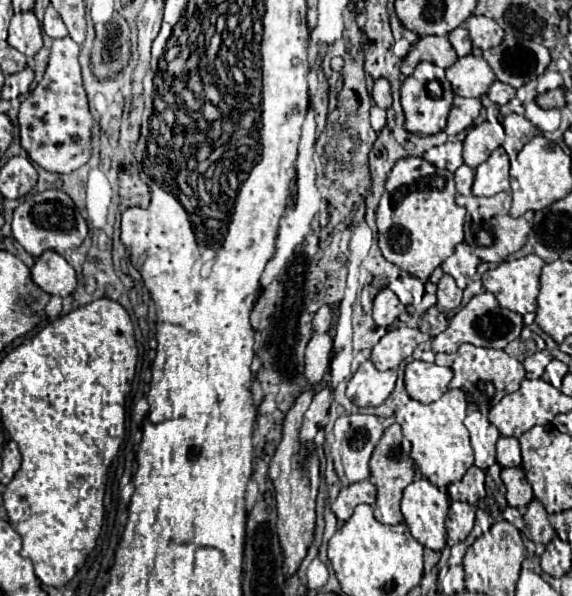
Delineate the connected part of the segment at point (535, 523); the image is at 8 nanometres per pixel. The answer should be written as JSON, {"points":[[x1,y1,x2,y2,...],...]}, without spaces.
{"points":[[536,498,528,504,528,510,524,514,524,524,526,524,530,540,534,544,538,544,538,542,548,544,556,536,554,528,548,522,548,514,546,514,542,502,538,502]]}

